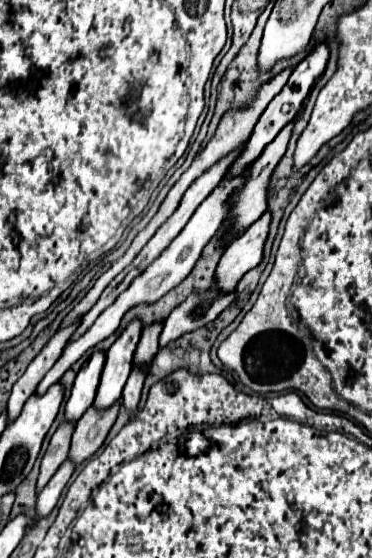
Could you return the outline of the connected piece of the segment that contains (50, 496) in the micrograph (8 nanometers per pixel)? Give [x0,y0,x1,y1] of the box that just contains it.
[34,460,74,518]

